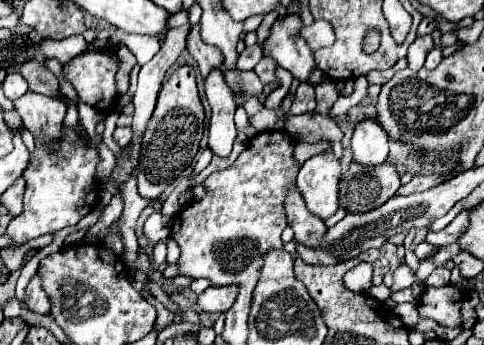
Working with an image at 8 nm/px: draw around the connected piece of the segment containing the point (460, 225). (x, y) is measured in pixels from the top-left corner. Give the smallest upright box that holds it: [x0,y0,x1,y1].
[426,210,468,246]

